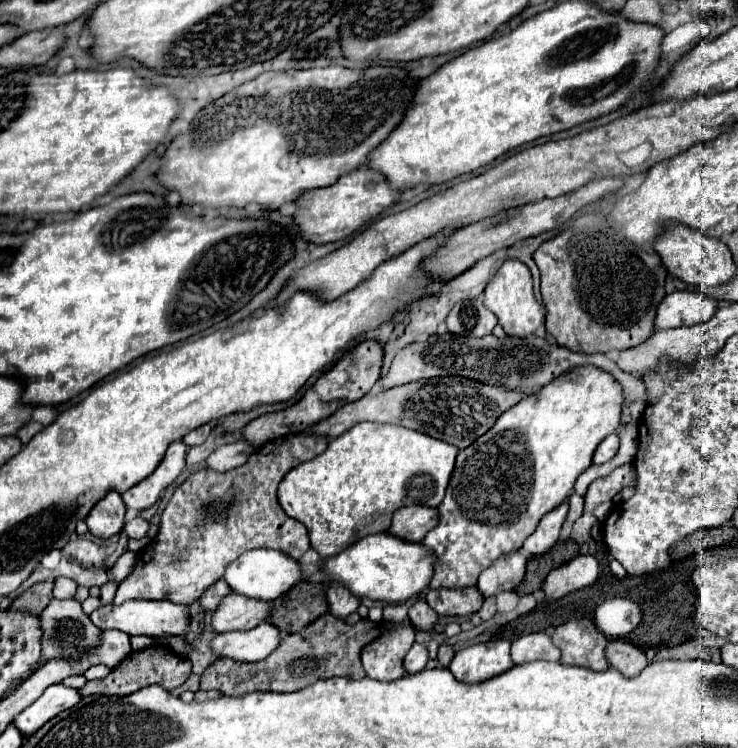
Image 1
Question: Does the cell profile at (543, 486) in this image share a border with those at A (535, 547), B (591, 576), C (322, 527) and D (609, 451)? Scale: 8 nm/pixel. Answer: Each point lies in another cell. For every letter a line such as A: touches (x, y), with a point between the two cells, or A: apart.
A: touches (539, 522)
B: apart
C: touches (449, 479)
D: touches (599, 444)

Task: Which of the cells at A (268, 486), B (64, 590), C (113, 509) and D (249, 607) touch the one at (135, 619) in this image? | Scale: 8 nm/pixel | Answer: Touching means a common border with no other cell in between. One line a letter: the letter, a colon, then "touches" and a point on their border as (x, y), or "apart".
A: touches (150, 599)
B: apart
C: apart
D: apart

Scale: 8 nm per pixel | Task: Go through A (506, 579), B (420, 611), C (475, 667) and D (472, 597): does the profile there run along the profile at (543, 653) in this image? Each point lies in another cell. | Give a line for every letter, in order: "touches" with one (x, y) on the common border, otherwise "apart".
A: apart
B: apart
C: touches (510, 653)
D: apart

